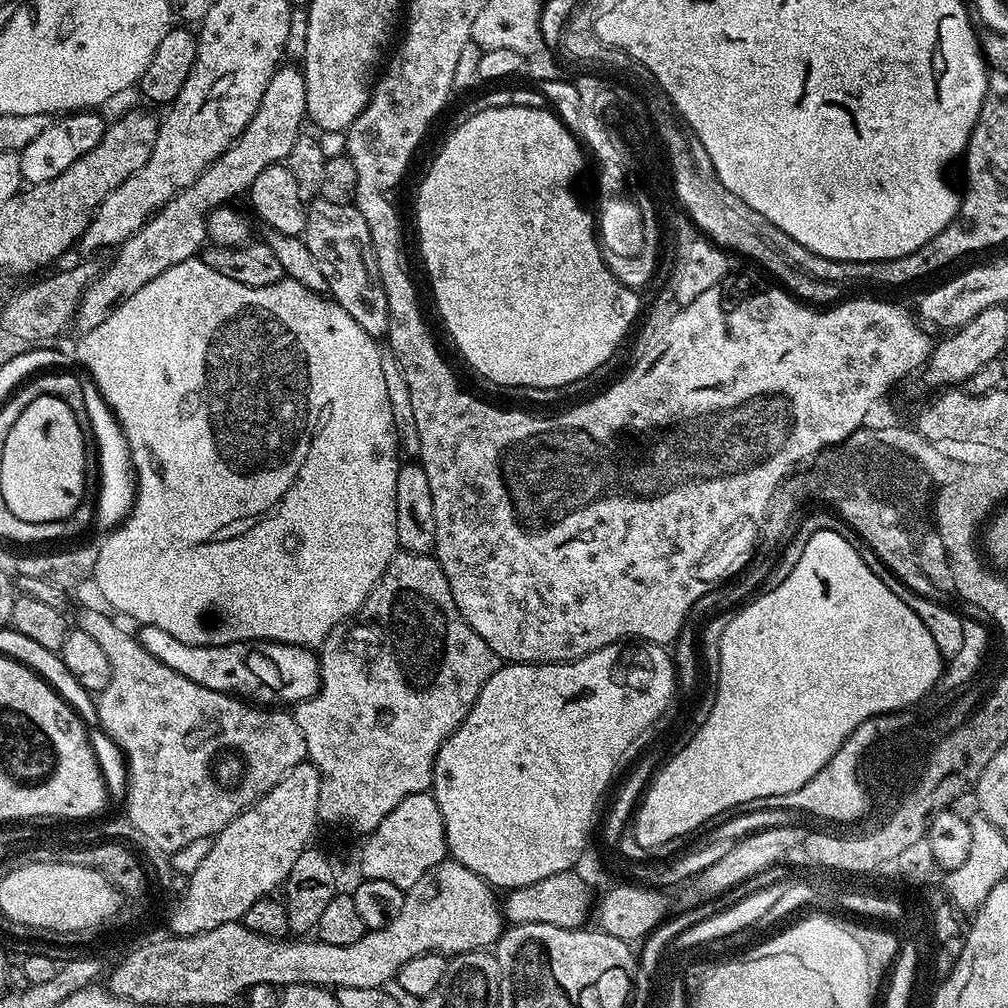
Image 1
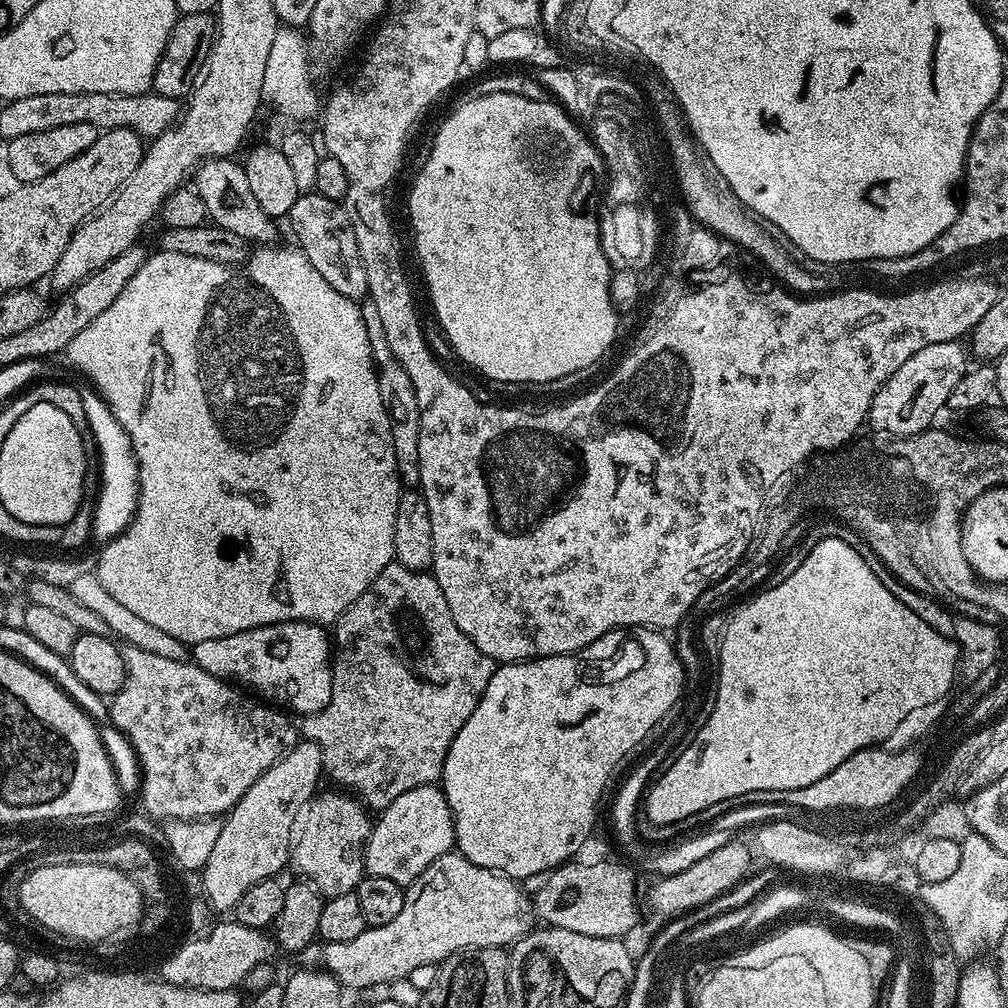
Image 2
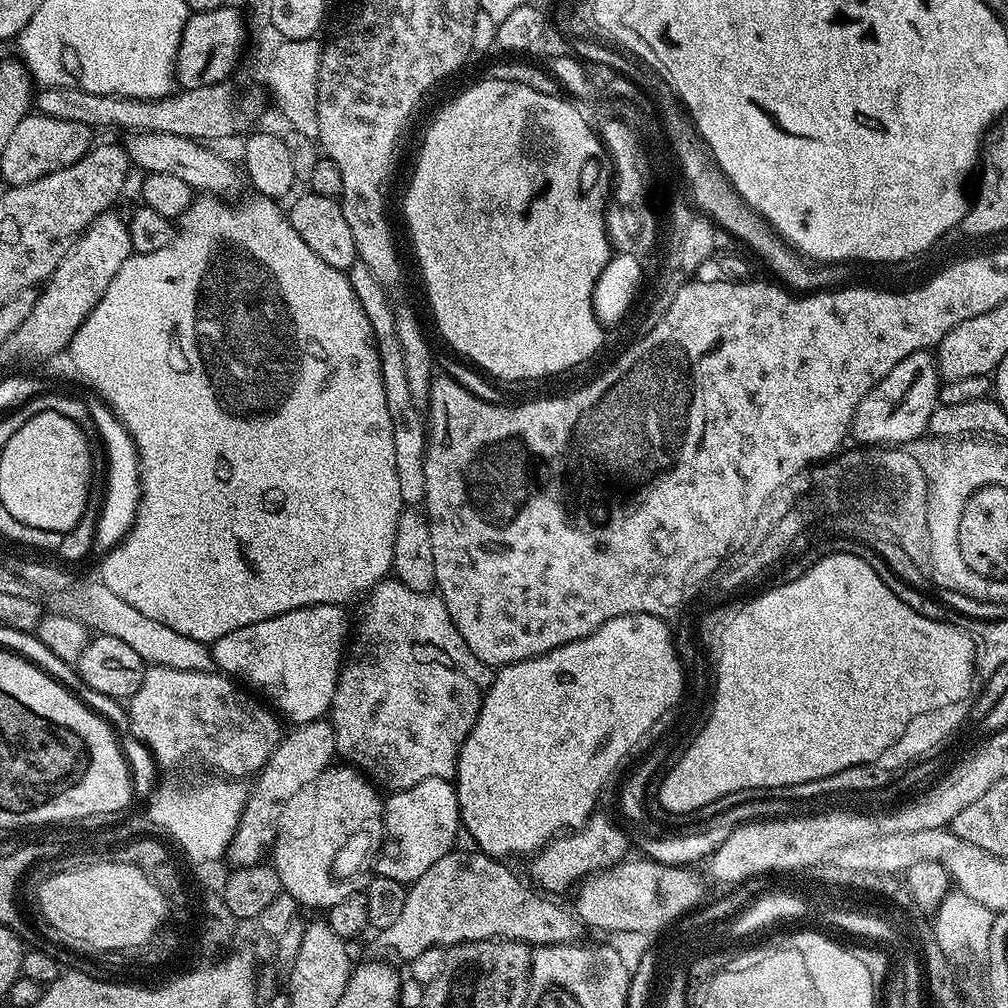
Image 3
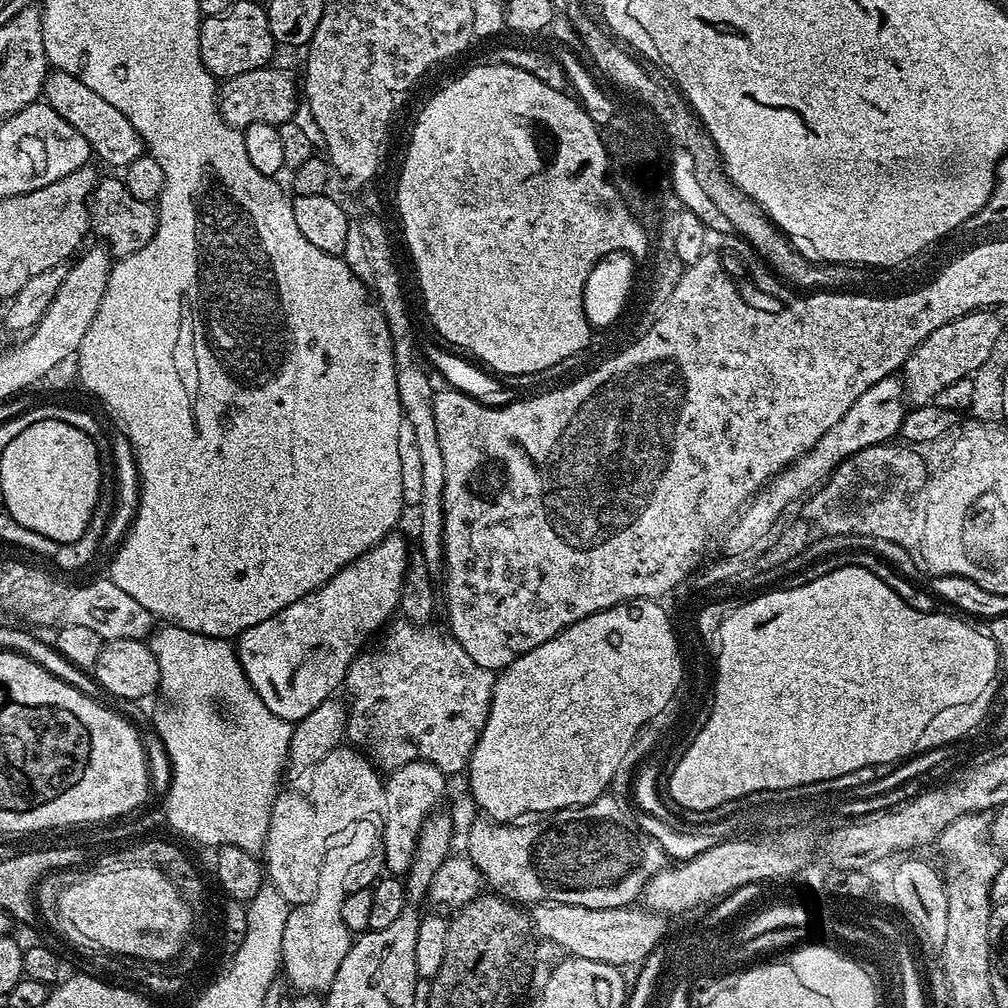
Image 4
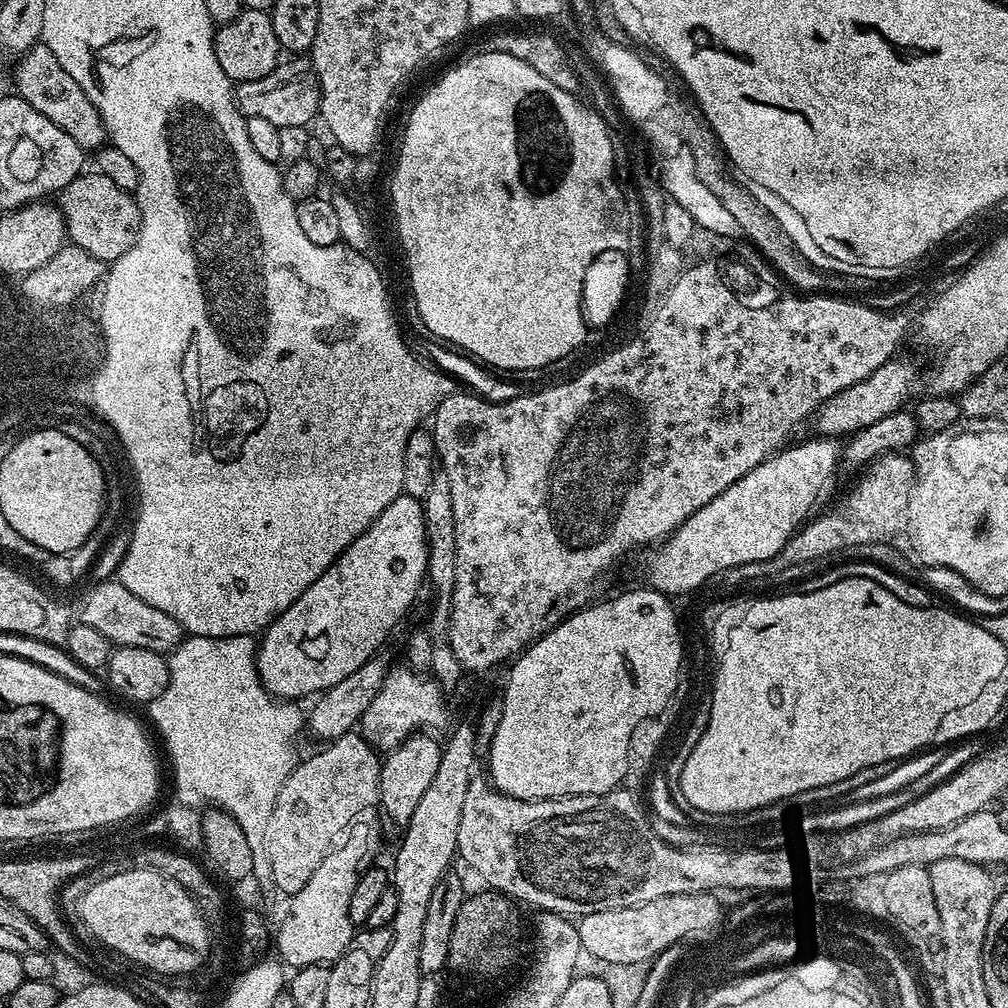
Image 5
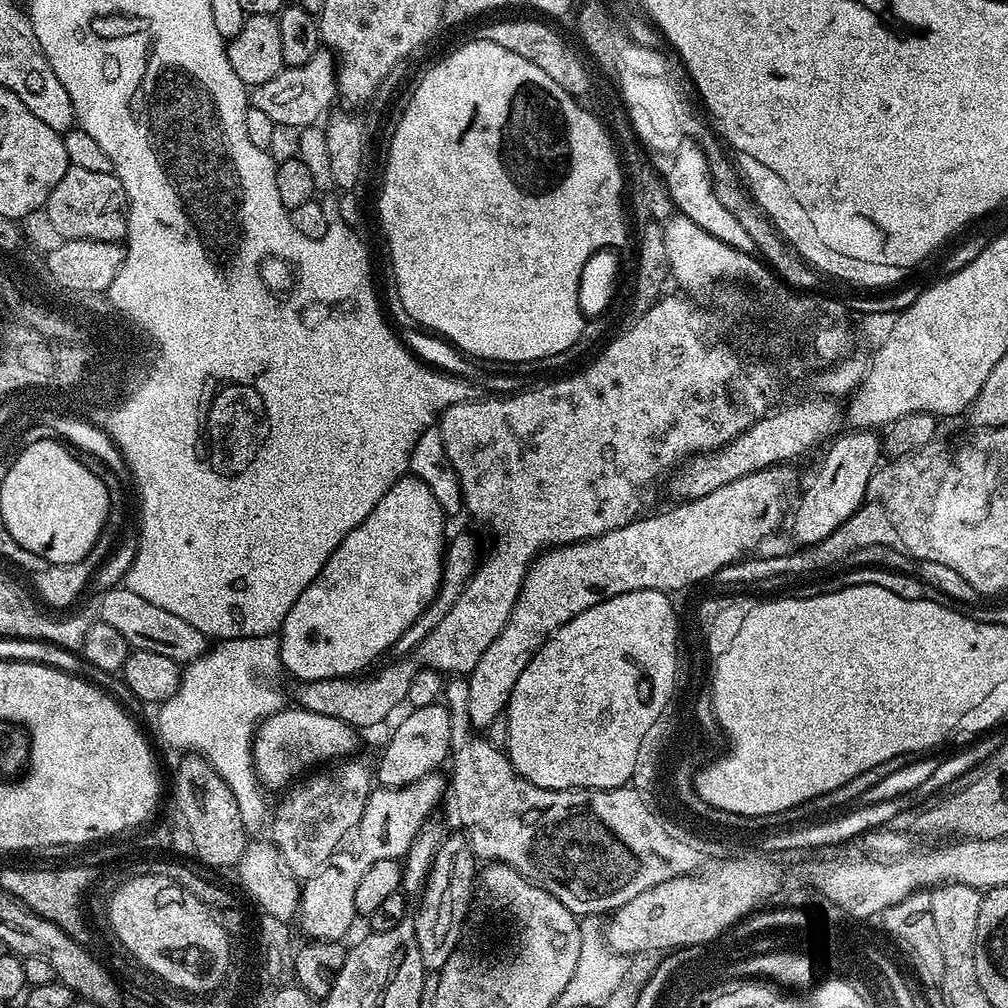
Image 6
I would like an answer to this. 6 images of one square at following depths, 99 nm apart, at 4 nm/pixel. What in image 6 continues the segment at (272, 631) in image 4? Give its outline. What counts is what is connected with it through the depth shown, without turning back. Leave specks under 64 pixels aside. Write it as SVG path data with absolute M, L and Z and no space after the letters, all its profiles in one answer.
M405 474L396 480L394 486L390 486L390 490L386 490L386 494L382 494L378 506L374 506L374 510L370 510L368 517L358 526L354 526L354 530L350 530L350 534L346 534L346 538L342 538L342 542L334 550L334 554L330 554L326 566L322 566L318 578L314 578L314 582L310 582L310 586L306 586L306 590L302 590L298 602L294 602L294 606L290 606L278 633L280 637L278 660L281 665L284 663L285 670L290 675L297 676L295 679L300 682L332 680L336 676L352 678L363 673L367 669L364 668L367 664L375 665L377 663L375 660L387 648L388 651L395 649L398 638L402 638L402 634L428 609L428 604L436 597L436 591L440 588L440 570L444 566L444 549L446 547L444 520L446 521L446 514L438 506L438 498L434 498L434 494L430 494L430 486L426 486L426 482L422 482L417 476L411 474Z

